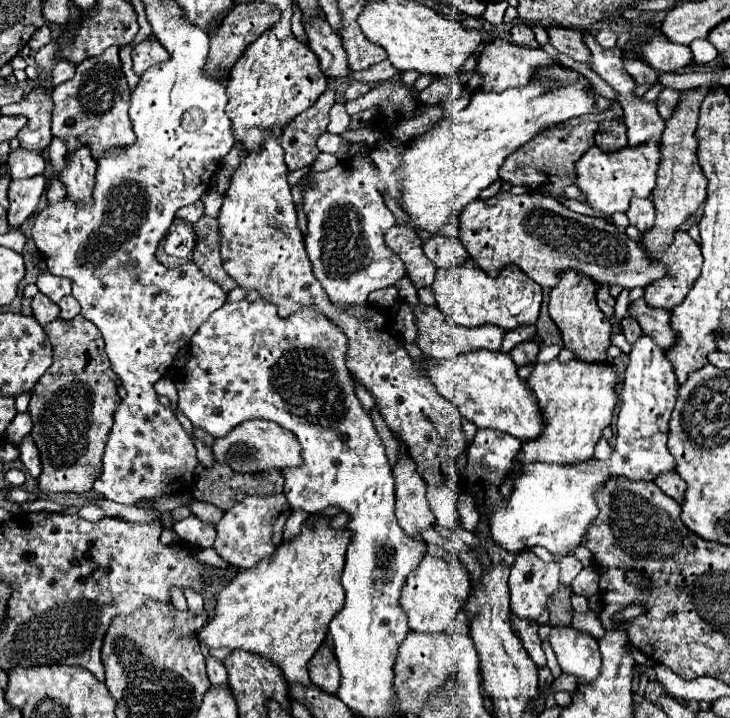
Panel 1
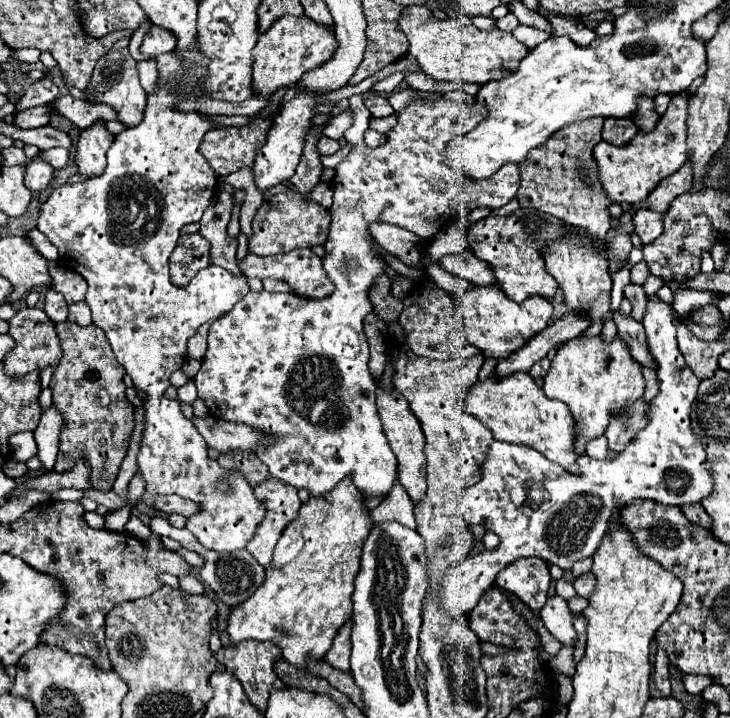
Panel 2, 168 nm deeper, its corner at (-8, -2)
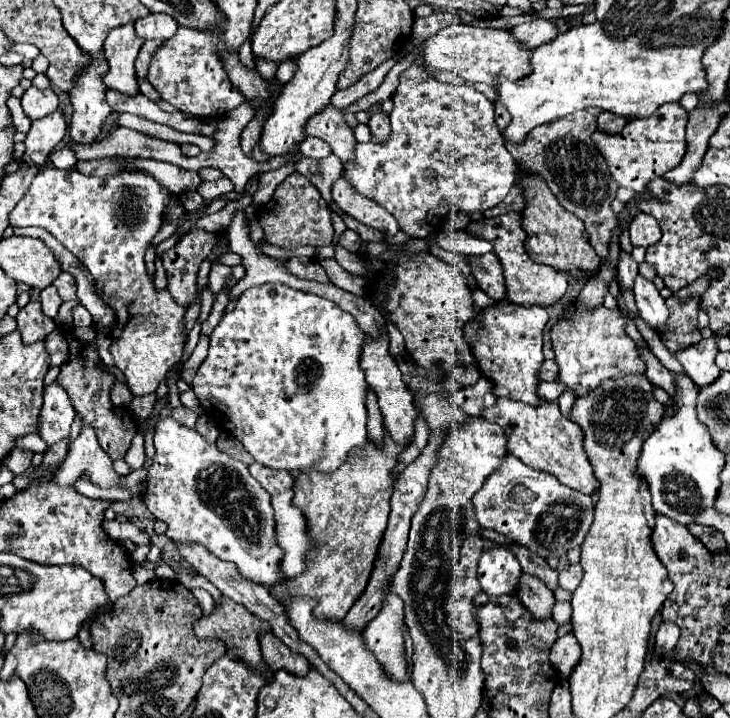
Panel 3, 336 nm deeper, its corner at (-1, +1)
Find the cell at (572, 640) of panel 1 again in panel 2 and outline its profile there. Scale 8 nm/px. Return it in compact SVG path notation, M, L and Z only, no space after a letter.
M558 594L550 596L546 600L542 612L538 612L538 616L544 622L544 628L552 636L556 636L562 644L576 642L576 630L572 626L572 614L570 614L564 598L560 598Z

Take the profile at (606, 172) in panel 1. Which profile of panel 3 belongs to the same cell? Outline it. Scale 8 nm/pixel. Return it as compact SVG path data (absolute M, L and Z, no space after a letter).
M661 105L653 117L633 119L617 135L605 135L601 131L593 133L593 143L609 165L611 177L619 187L629 187L635 193L645 191L649 181L661 177L669 169L677 167L685 155L685 127L687 111L679 105Z

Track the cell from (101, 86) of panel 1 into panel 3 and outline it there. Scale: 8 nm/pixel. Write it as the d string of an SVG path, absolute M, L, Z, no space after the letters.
M133 23L113 29L103 45L103 55L109 71L103 75L103 83L123 95L137 95L139 83L135 79L135 59L143 41L137 39Z

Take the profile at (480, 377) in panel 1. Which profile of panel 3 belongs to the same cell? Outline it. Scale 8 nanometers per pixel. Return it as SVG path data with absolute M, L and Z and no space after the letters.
M499 397L497 403L485 411L481 411L481 415L487 421L497 423L505 431L507 451L511 455L519 457L521 461L525 461L525 465L529 465L533 469L549 471L563 485L589 493L589 495L593 495L599 489L599 481L595 479L591 463L583 449L581 427L577 423L573 423L571 419L563 417L559 411L559 405L555 401L541 399L539 405L527 405L523 401Z

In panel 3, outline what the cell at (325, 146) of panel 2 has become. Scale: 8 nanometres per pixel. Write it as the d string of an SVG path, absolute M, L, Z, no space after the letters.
M307 137L307 139L299 145L299 149L301 149L301 153L303 153L305 157L313 157L313 159L323 159L323 157L331 155L329 145L327 145L325 141L317 139L317 137Z

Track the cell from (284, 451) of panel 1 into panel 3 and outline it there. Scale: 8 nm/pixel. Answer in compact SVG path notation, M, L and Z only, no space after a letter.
M179 405L177 409L173 409L171 411L171 417L177 419L179 423L187 425L187 427L195 427L195 423L197 423L197 413L191 411L191 409L185 409L183 405Z

